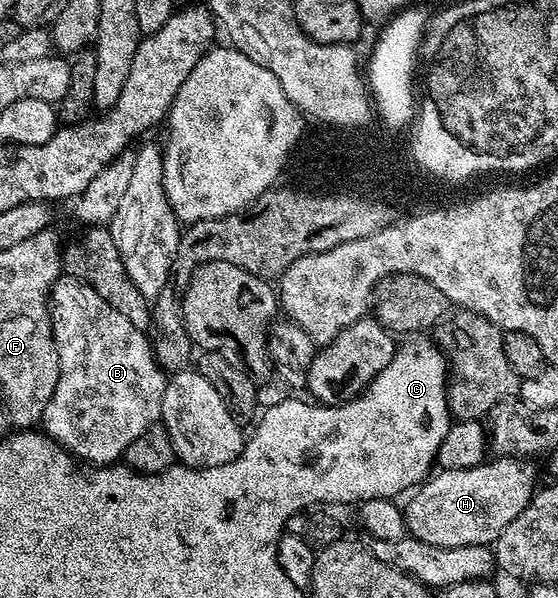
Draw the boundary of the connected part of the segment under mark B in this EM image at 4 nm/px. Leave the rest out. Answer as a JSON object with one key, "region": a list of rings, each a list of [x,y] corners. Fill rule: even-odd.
{"region":[[[58,278],[49,292],[49,316],[55,348],[59,352],[60,376],[40,425],[49,438],[64,446],[82,463],[94,466],[116,463],[137,436],[160,421],[163,392],[168,382],[166,371],[158,366],[148,335],[135,328],[127,316],[115,312],[115,308],[111,308],[95,288],[78,278]]]}

